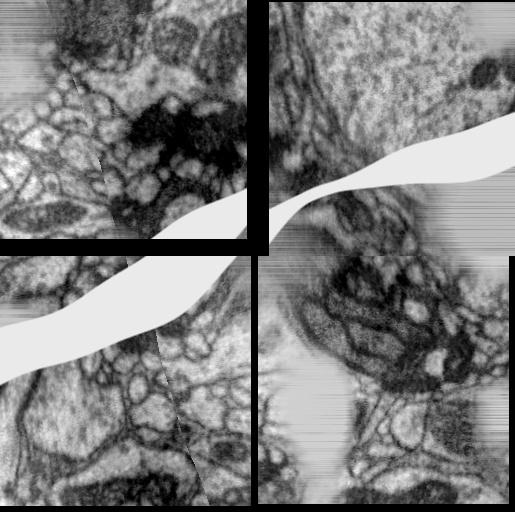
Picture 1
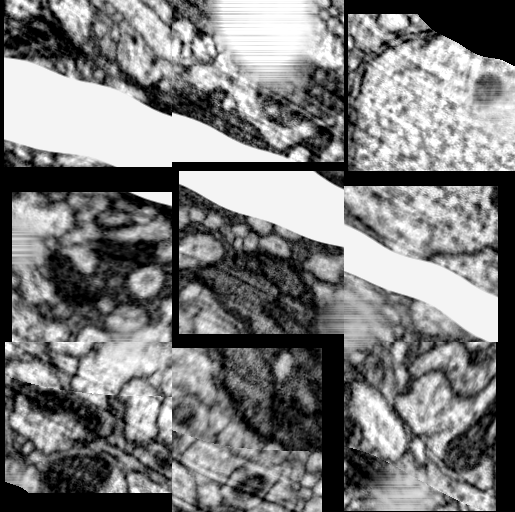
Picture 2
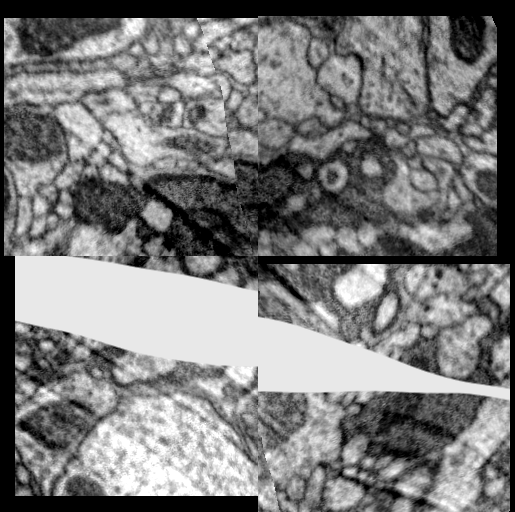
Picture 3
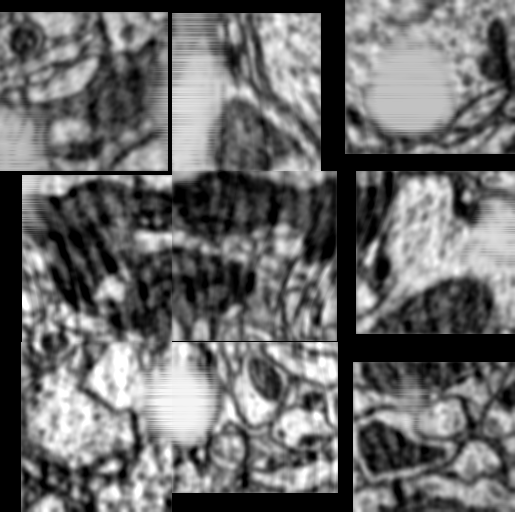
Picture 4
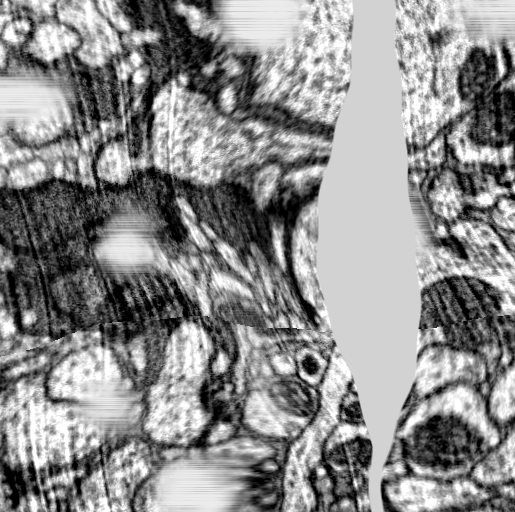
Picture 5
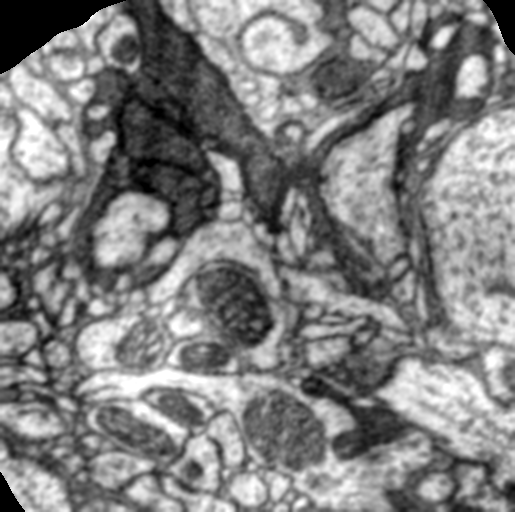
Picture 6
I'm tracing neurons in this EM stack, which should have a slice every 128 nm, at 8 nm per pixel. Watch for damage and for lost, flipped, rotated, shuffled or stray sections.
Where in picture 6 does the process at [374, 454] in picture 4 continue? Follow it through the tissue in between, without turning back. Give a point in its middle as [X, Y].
[202, 465]

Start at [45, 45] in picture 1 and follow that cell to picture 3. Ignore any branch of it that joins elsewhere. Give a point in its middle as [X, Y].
[503, 362]

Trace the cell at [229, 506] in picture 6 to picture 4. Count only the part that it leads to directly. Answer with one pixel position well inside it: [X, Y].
[478, 458]

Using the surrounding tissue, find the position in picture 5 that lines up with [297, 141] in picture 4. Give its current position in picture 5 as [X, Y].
[241, 136]

